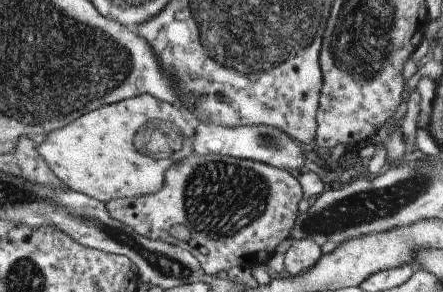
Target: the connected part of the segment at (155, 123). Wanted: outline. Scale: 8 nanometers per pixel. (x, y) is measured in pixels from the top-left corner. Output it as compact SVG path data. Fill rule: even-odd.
M144 94L124 99L120 103L98 107L96 111L88 111L82 117L77 117L76 121L68 123L62 129L49 131L37 139L36 153L62 181L65 189L83 193L105 204L111 199L142 197L156 193L164 183L162 177L168 165L192 153L192 137L194 127L184 121L178 105Z

